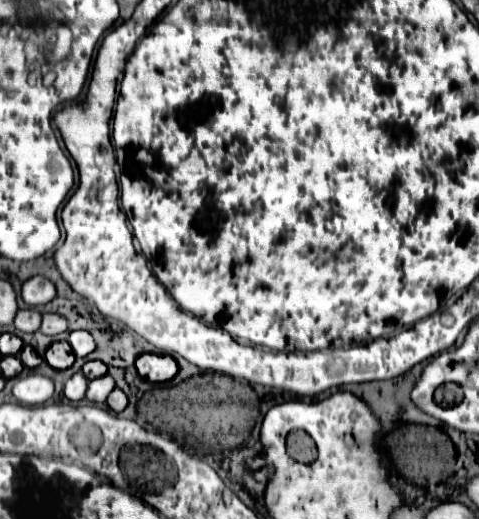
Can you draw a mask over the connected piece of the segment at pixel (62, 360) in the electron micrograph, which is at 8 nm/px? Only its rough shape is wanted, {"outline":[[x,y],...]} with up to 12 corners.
{"outline":[[67,341],[53,343],[45,359],[55,369],[75,363]]}

